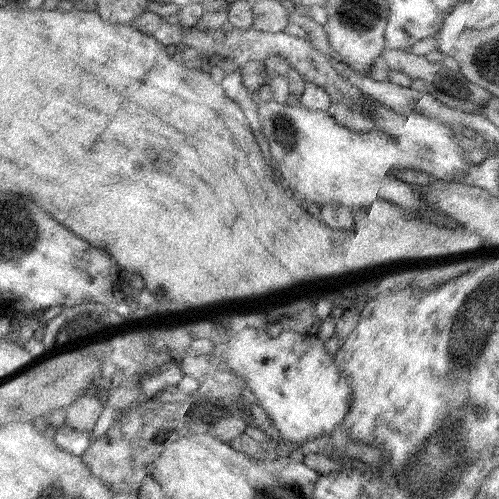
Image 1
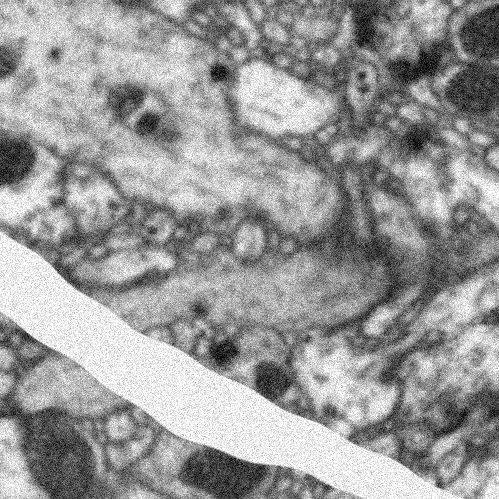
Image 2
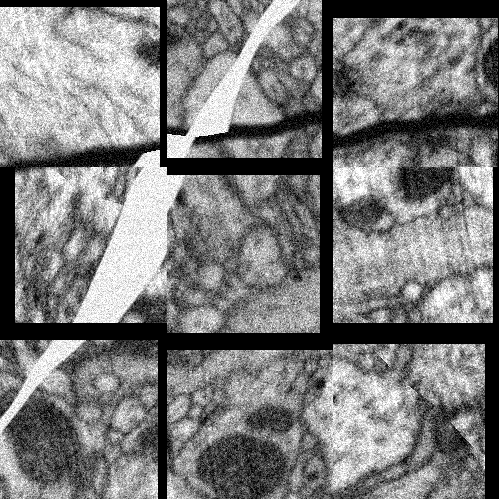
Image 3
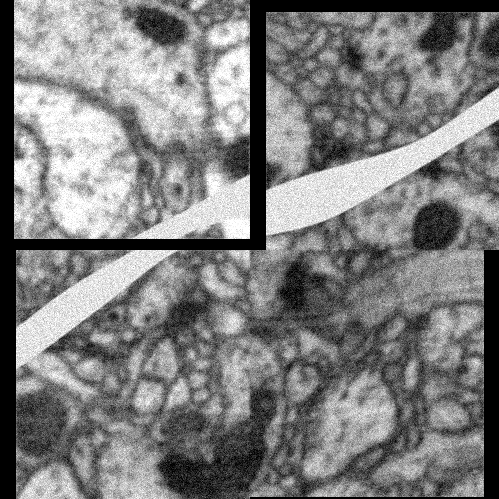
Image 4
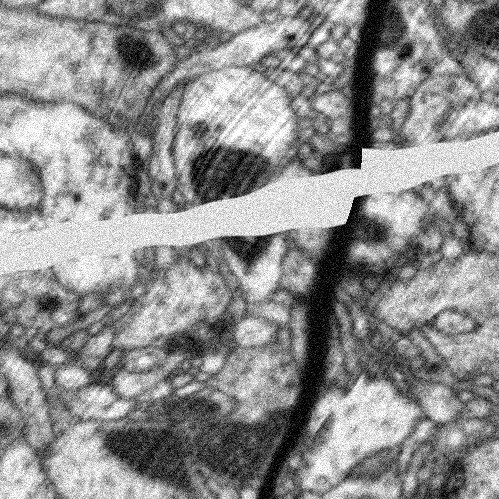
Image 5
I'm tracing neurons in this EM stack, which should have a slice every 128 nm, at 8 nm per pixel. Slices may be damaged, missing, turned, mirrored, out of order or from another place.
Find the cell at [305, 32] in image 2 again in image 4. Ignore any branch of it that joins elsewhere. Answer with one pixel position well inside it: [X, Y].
[295, 40]

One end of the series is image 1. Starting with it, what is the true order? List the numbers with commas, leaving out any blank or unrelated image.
1, 2, 3, 4, 5

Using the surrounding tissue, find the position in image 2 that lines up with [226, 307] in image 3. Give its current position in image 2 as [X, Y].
[198, 257]

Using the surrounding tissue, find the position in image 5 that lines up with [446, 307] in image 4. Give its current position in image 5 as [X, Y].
[452, 321]

